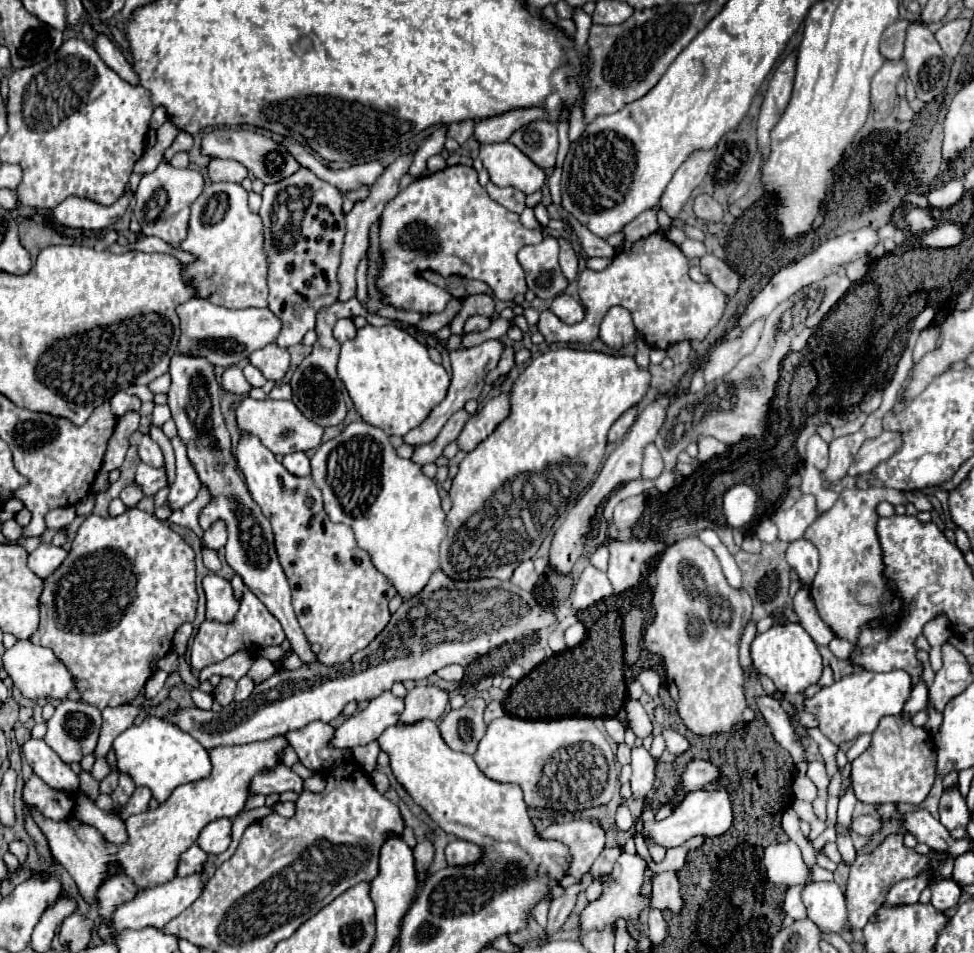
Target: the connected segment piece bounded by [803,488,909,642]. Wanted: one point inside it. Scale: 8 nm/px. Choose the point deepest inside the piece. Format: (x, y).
(849, 589)

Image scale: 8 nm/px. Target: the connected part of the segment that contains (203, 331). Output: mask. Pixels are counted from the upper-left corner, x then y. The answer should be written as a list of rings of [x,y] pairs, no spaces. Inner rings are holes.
[[[191,298],[177,306],[177,316],[181,320],[177,352],[195,358],[207,358],[215,368],[237,366],[255,350],[275,342],[275,334],[279,334],[279,318],[275,318],[275,314],[271,314],[267,308],[227,310],[207,300]]]

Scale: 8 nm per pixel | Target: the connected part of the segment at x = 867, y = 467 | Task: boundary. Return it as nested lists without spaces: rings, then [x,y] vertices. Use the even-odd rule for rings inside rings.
[[[881,432],[877,438],[869,438],[863,442],[857,452],[855,462],[849,468],[849,476],[861,476],[871,472],[879,462],[885,462],[891,454],[899,450],[899,434]]]

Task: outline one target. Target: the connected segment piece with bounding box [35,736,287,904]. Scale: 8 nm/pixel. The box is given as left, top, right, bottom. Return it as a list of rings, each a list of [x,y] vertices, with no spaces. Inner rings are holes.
[[[273,736],[269,740],[253,742],[245,746],[213,748],[209,752],[211,764],[213,764],[211,776],[203,782],[191,782],[191,784],[179,786],[155,810],[147,810],[139,816],[131,816],[127,820],[129,838],[125,844],[105,842],[103,834],[99,834],[93,826],[79,822],[77,818],[71,818],[71,822],[51,822],[49,818],[43,818],[41,814],[35,812],[35,822],[39,822],[39,828],[49,840],[53,856],[71,874],[85,902],[97,904],[97,890],[107,878],[107,872],[111,868],[121,868],[123,874],[127,874],[127,878],[133,880],[139,892],[145,892],[177,876],[179,856],[189,846],[195,844],[199,832],[209,822],[217,818],[235,818],[243,810],[245,800],[249,798],[247,782],[251,782],[251,778],[259,774],[259,770],[267,770],[267,766],[277,766],[279,764],[277,754],[285,746],[287,746],[287,740],[283,736]]]

